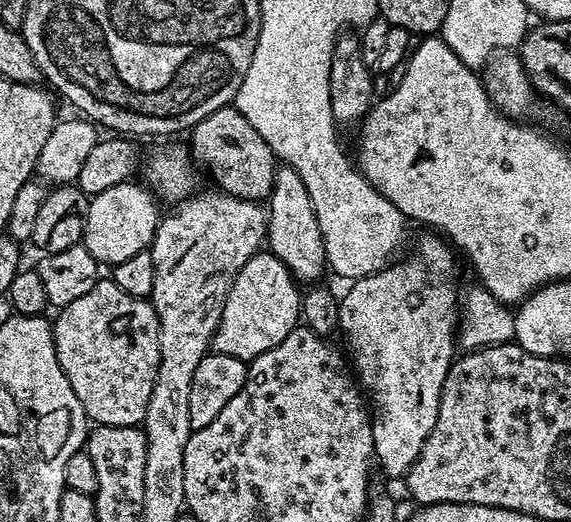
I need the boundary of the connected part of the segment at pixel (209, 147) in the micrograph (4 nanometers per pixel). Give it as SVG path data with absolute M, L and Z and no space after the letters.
M233 106L213 110L201 122L197 122L194 128L190 129L191 144L189 151L196 165L207 167L207 172L216 180L222 191L239 196L243 200L254 200L263 202L271 195L273 186L273 174L277 167L277 161L273 150L245 122L245 118Z

